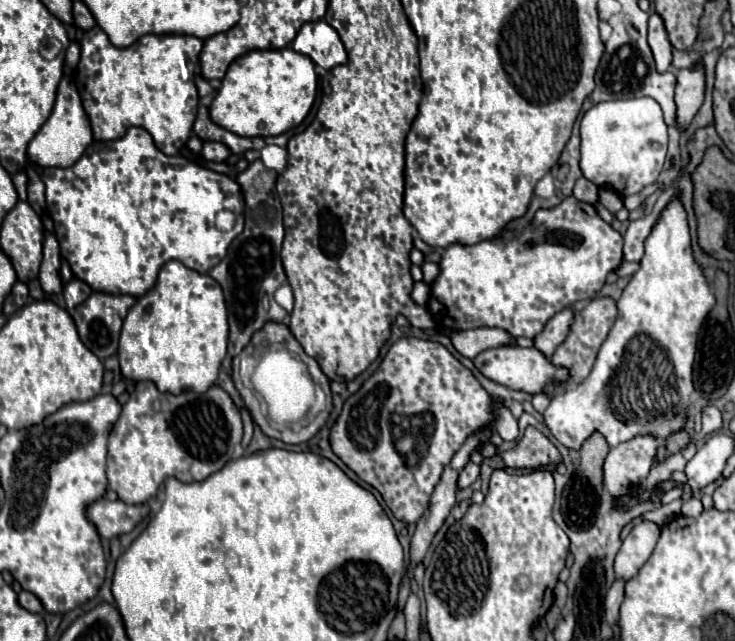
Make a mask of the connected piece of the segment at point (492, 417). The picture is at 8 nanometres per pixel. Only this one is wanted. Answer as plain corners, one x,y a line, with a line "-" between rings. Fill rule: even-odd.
402,337
388,349
380,367
362,383
362,387
344,401
342,413
330,429
330,445
362,481
380,491
398,521
416,523
428,507
430,495
440,481
444,467
462,443
484,427
494,427
506,441
518,437
518,421
510,409
488,395
476,377
444,345
416,337

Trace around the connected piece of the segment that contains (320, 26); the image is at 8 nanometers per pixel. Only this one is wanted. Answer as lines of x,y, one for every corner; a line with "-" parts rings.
326,21
304,23
296,39
292,41
292,49
308,55
322,69
332,69
346,63
346,49
336,29
330,27

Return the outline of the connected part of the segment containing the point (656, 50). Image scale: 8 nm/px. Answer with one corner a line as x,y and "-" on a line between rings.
652,13
650,21
648,21
648,45
650,45
654,61
656,61
656,71
658,73
668,71
670,61
672,61
672,45
668,41
668,33
666,33
664,23
660,21
658,13

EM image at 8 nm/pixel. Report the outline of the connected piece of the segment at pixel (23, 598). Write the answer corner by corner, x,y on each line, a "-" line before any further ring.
22,591
18,599
20,599
20,605
22,605
24,609
28,609
30,613
42,613
42,611
44,611
44,607
42,607
40,599
38,599
36,595
28,593
28,591

